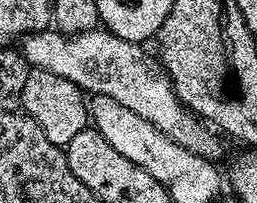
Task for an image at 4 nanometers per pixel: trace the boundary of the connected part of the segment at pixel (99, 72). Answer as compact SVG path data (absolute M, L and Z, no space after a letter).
M102 26L76 36L64 36L58 30L35 32L31 36L24 36L21 41L23 57L31 68L61 74L61 78L69 78L69 82L83 89L84 93L117 98L121 106L129 106L133 114L141 114L145 122L153 122L153 126L157 126L165 138L173 138L177 146L183 146L185 150L206 160L218 161L218 156L223 152L222 142L202 119L179 100L156 57L146 56L143 48L142 43L117 38L117 34L108 32Z

